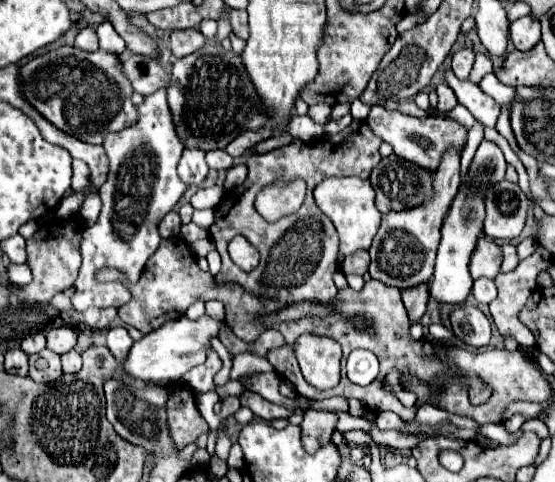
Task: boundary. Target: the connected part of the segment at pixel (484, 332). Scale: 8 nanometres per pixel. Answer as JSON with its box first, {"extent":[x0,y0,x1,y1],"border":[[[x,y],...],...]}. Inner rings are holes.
{"extent":[449,305,491,347],"border":[[[461,305],[449,315],[451,329],[457,339],[473,347],[485,347],[491,339],[491,323],[487,315],[471,305]]]}

